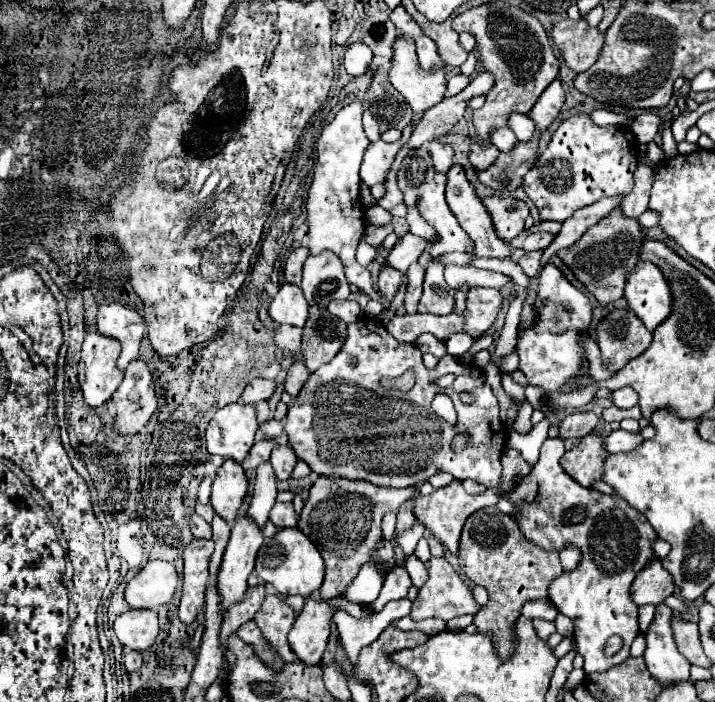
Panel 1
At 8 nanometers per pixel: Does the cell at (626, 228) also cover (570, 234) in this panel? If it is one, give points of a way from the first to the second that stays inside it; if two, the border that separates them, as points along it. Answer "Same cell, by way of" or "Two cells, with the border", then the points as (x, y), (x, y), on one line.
Two cells, with the border (557, 254), (560, 249), (571, 247), (590, 227), (596, 225), (612, 209), (618, 207)

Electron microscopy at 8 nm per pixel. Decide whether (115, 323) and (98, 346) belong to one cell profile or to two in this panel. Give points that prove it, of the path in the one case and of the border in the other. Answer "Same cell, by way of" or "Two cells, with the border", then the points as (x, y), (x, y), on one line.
Two cells, with the border (97, 330), (100, 332), (100, 335), (111, 337), (120, 342), (121, 351), (117, 360), (117, 366), (120, 371), (124, 372)

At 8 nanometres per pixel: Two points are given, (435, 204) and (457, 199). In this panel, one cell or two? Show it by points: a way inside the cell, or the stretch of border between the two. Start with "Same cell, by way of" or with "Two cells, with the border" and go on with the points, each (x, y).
Two cells, with the border (446, 174), (445, 198), (448, 202), (448, 207), (455, 215), (460, 227), (466, 231), (474, 242), (473, 248)

